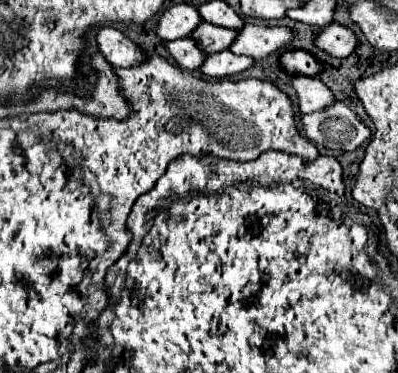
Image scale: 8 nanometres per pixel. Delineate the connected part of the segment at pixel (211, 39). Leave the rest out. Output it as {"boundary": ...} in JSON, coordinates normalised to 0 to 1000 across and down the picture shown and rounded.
{"boundary":[[[505,59],[480,86],[480,102],[495,113],[495,123],[515,145],[535,145],[535,139],[555,139],[555,134],[575,129],[575,118],[585,113],[585,97],[595,97],[595,80],[555,75],[555,70],[525,64],[525,59]]]}

